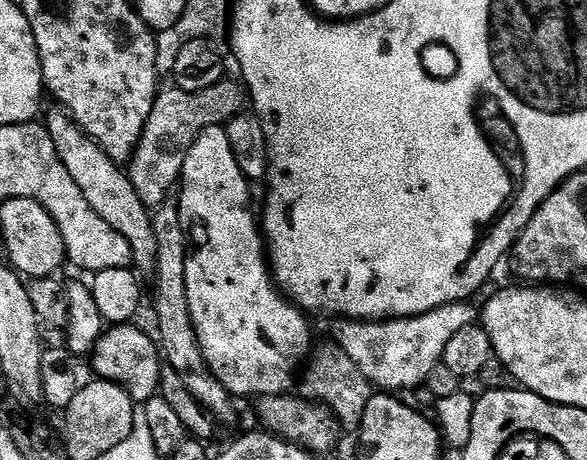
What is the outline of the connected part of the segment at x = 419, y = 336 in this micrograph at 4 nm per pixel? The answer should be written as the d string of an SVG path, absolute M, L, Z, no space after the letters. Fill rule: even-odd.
M455 301L453 305L443 305L417 317L394 317L391 321L340 319L335 322L334 341L350 355L362 375L377 390L416 389L419 385L421 388L430 371L443 362L446 343L450 343L462 327L475 325L477 321L477 306L475 309L468 301Z

